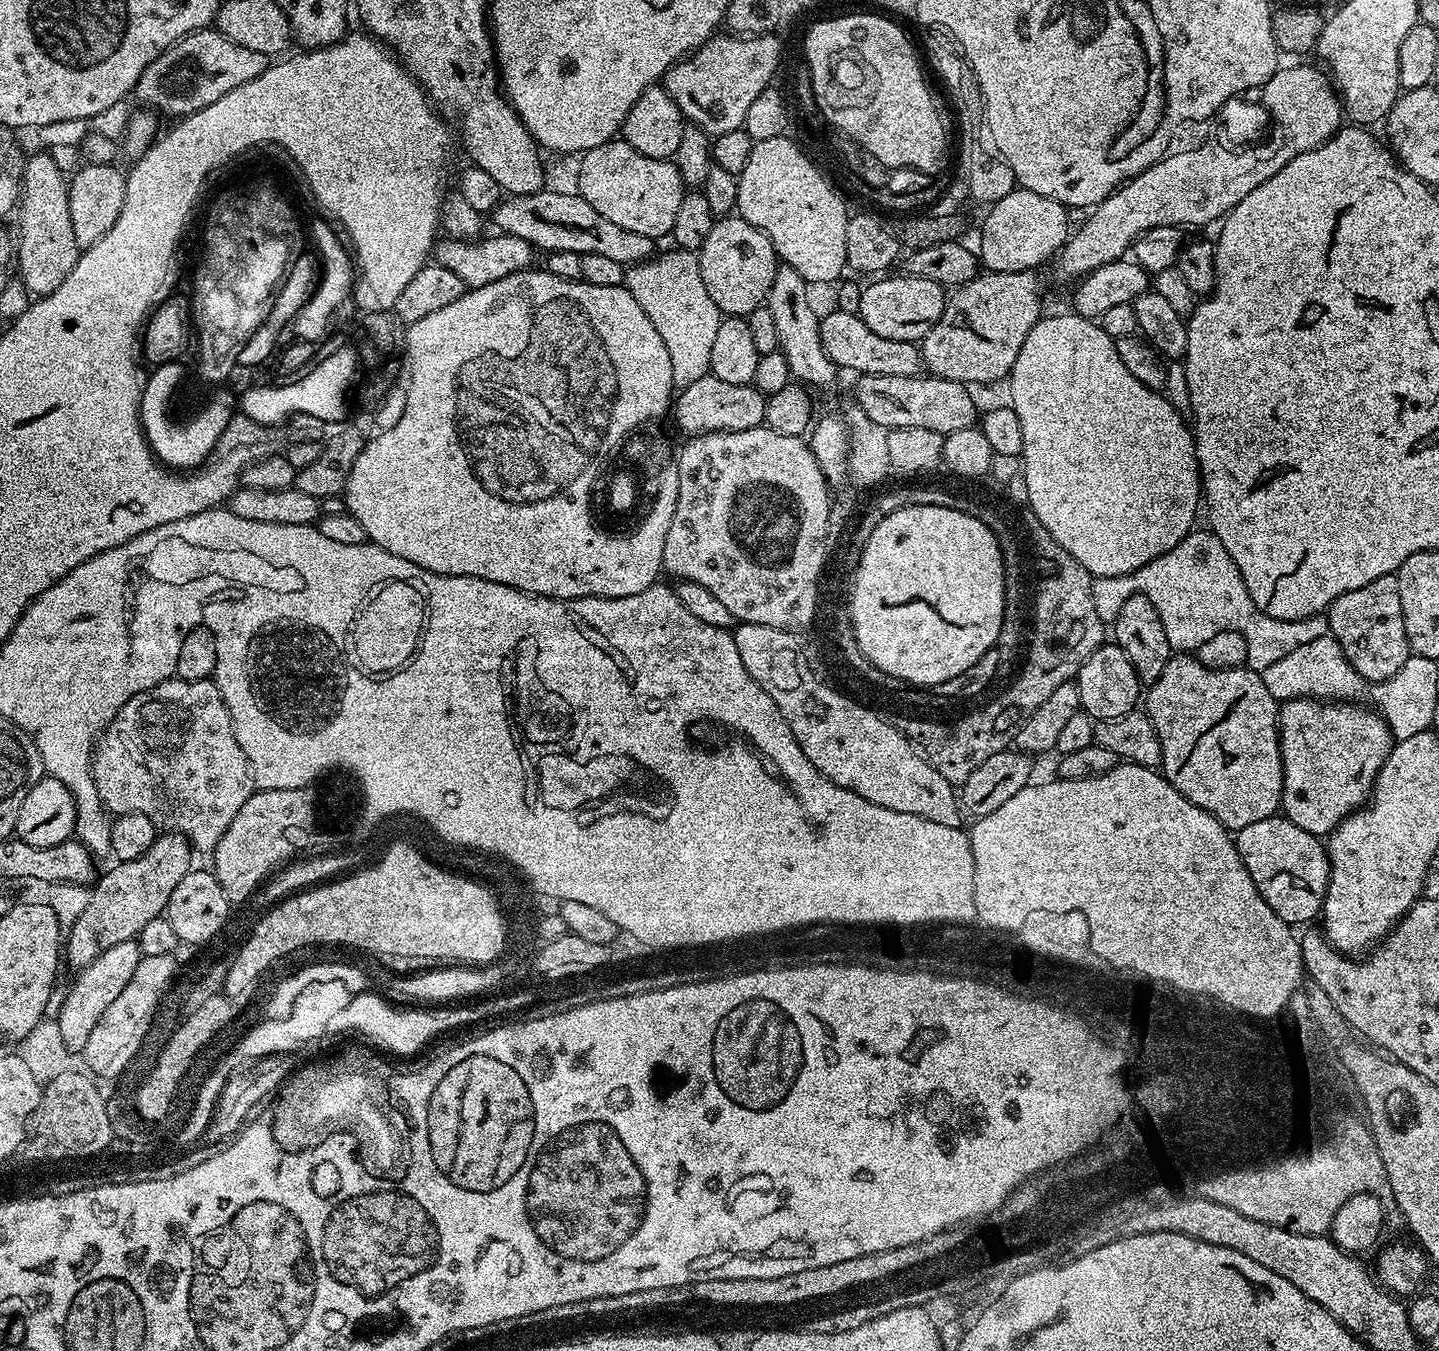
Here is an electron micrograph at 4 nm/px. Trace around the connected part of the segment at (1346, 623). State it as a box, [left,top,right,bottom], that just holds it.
[1326,575,1410,682]

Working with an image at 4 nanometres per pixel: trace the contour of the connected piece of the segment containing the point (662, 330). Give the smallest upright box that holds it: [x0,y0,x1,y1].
[626,250,722,389]

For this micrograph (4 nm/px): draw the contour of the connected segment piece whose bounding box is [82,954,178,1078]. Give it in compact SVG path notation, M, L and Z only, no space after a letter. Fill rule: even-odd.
M158 954L140 959L138 970L134 970L134 978L126 982L126 990L122 990L106 1014L98 1018L98 1026L94 1026L90 1042L86 1042L82 1050L82 1056L88 1063L87 1071L93 1077L97 1078L101 1073L115 1073L120 1078L128 1064L142 1052L144 1039L152 1028L152 1019L155 1018L156 1011L161 1011L162 1001L169 995L177 979L176 958L172 954Z

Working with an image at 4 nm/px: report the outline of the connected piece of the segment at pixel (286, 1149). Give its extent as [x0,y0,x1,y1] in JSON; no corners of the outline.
[255,1050,412,1168]

